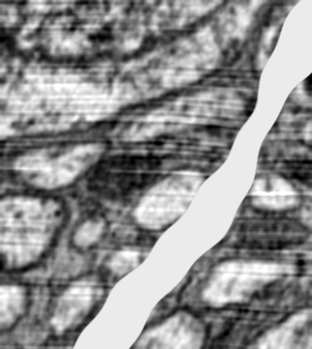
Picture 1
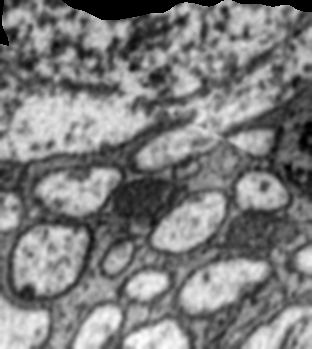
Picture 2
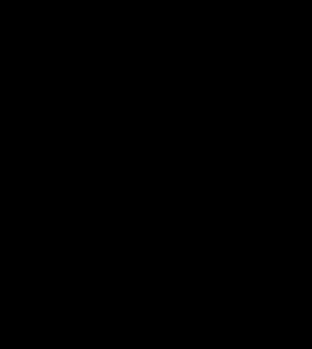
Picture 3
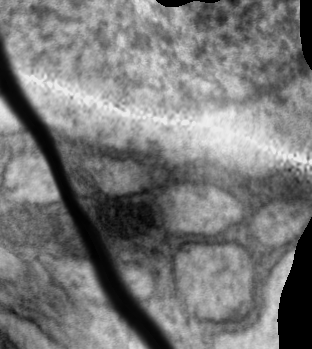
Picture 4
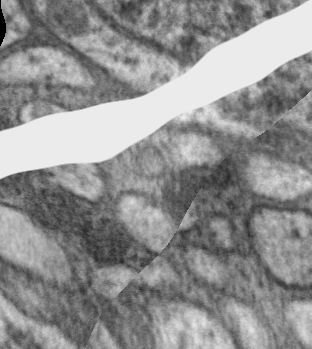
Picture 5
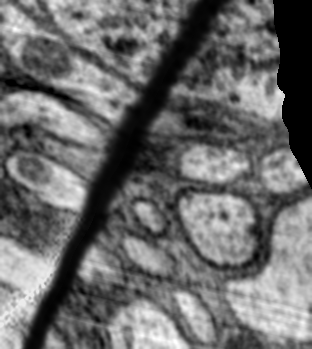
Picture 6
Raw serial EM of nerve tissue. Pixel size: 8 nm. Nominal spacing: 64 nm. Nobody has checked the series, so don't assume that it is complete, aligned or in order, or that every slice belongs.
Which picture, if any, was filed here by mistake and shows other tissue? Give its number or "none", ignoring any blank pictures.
none

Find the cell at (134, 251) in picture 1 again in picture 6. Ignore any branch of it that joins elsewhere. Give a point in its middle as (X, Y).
(152, 260)

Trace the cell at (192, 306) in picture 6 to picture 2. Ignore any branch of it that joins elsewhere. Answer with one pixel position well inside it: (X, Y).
(103, 323)

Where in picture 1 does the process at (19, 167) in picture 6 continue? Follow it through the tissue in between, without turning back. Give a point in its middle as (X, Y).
(273, 193)

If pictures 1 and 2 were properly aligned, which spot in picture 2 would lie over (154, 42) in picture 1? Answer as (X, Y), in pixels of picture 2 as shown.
(214, 80)

